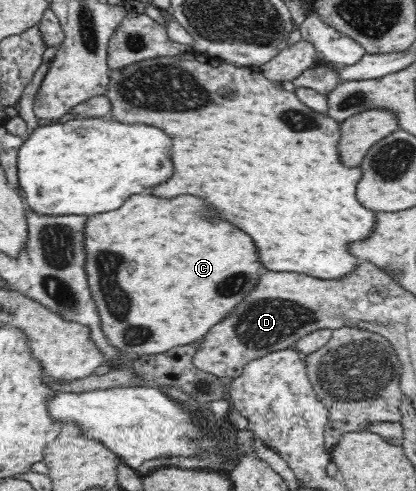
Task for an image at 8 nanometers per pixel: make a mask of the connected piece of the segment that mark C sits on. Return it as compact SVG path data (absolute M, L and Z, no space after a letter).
M129 196L119 210L87 218L83 244L87 282L101 330L111 346L132 357L161 354L174 346L199 340L207 328L233 310L259 276L251 238L227 222L211 218L195 196Z

